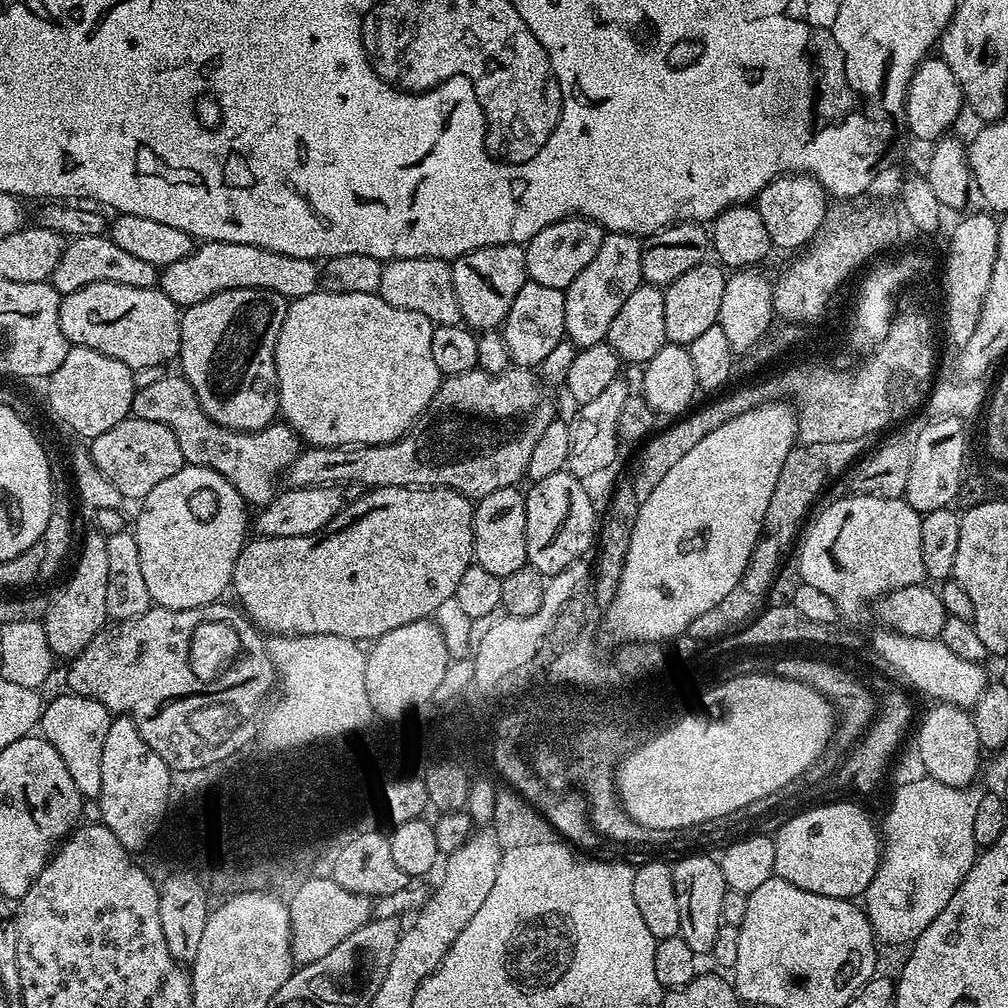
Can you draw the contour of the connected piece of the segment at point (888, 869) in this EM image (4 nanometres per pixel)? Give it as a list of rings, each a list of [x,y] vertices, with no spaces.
[[[929,776],[921,777],[902,783],[894,792],[884,824],[882,820],[880,826],[884,841],[881,862],[862,897],[868,921],[881,945],[914,942],[945,909],[978,855],[978,845],[974,842],[974,817],[985,787],[978,782],[966,787],[952,787]]]

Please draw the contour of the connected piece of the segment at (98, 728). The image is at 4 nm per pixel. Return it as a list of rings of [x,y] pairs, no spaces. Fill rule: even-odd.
[[[75,694],[67,695],[56,696],[52,701],[49,699],[45,703],[44,711],[40,713],[38,732],[50,742],[50,746],[54,746],[54,750],[58,750],[58,758],[66,762],[66,771],[70,773],[70,779],[74,781],[74,786],[79,790],[81,797],[96,798],[102,790],[102,746],[106,743],[106,734],[110,730],[114,716],[106,706],[102,706],[102,702],[94,698]]]

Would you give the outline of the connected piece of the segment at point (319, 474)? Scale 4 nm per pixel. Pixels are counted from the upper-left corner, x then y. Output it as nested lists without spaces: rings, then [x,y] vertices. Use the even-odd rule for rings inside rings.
[[[479,366],[466,374],[458,374],[441,379],[440,389],[434,394],[430,406],[416,419],[415,424],[404,435],[392,440],[388,444],[341,444],[339,448],[318,448],[308,446],[300,453],[300,457],[291,464],[286,473],[286,480],[293,488],[323,488],[326,484],[359,484],[365,489],[374,488],[453,488],[455,492],[469,498],[479,498],[486,494],[494,494],[494,490],[502,490],[519,485],[528,475],[530,466],[530,454],[534,454],[534,446],[538,446],[538,438],[546,431],[546,426],[557,419],[558,412],[552,405],[552,400],[547,396],[545,385],[539,375],[530,368],[518,368],[509,366],[504,372],[494,374],[486,373]]]

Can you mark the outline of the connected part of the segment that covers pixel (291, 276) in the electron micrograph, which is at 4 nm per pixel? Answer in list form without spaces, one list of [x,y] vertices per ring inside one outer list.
[[[209,240],[197,243],[193,247],[192,255],[178,258],[178,262],[163,268],[158,276],[158,287],[177,306],[206,302],[206,298],[222,294],[222,290],[247,288],[274,290],[274,294],[282,294],[291,302],[318,291],[321,271],[321,265],[315,260],[294,258],[290,254],[278,254],[274,250],[246,246],[238,242]]]

